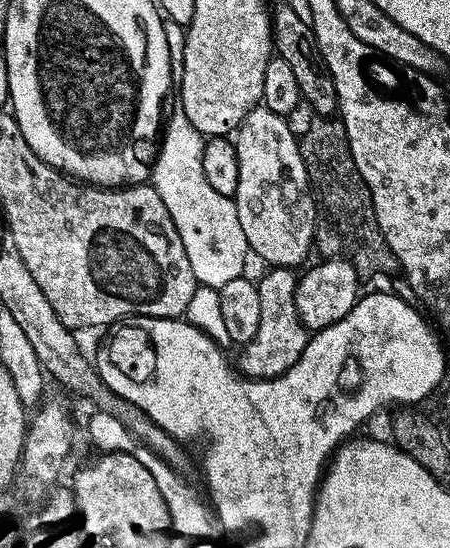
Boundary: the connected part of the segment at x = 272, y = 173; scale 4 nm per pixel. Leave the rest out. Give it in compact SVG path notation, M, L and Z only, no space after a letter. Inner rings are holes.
M254 107L249 110L244 123L237 130L235 144L239 155L239 191L233 200L247 236L250 252L272 268L299 268L313 249L317 221L319 225L316 196L309 185L300 140L291 131L288 120L282 114L273 113L268 107Z

